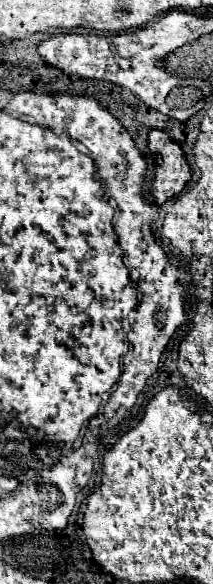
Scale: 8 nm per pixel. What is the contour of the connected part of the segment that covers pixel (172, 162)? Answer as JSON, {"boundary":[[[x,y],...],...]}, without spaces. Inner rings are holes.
{"boundary":[[[152,130],[148,134],[148,148],[158,156],[158,170],[150,186],[154,204],[162,206],[166,200],[178,196],[190,180],[190,166],[184,158],[182,148],[172,142],[166,132]]]}

